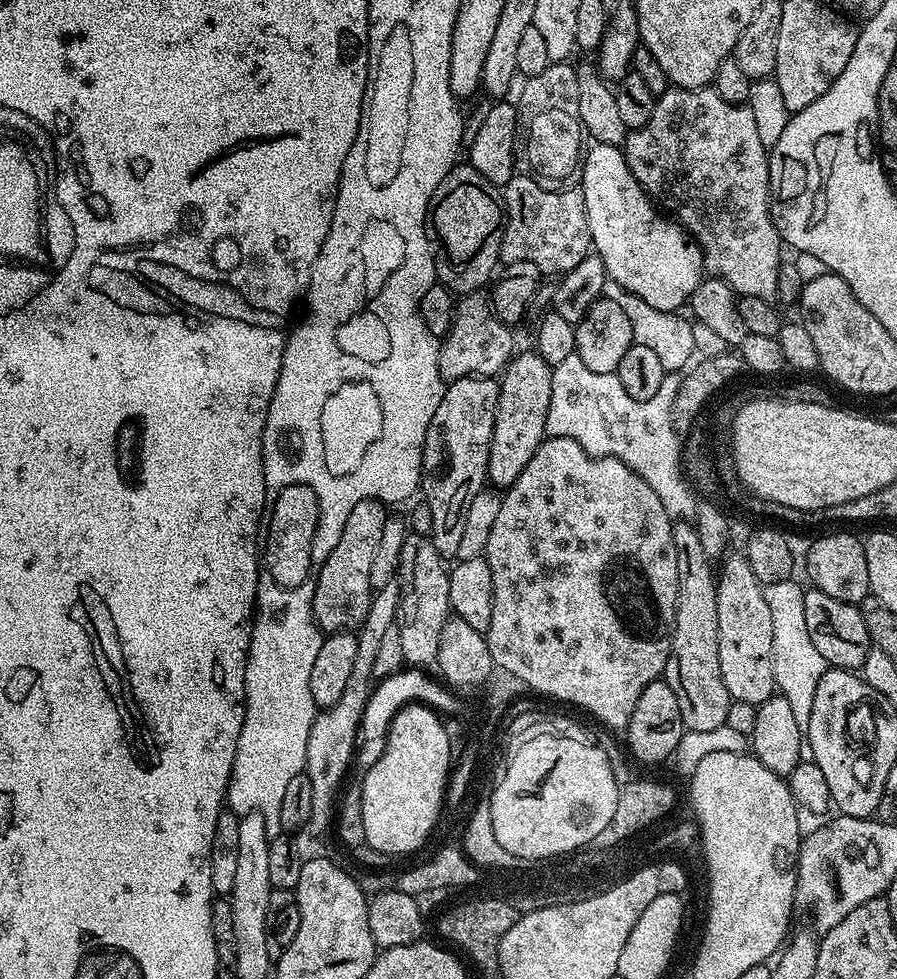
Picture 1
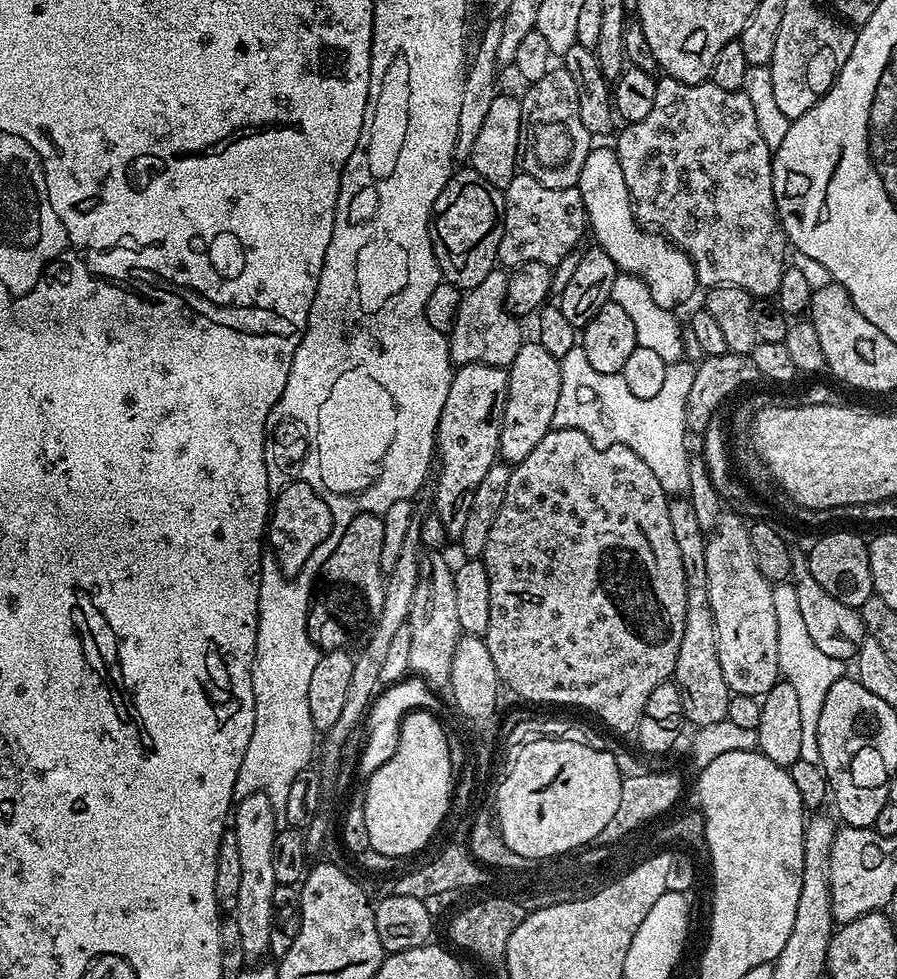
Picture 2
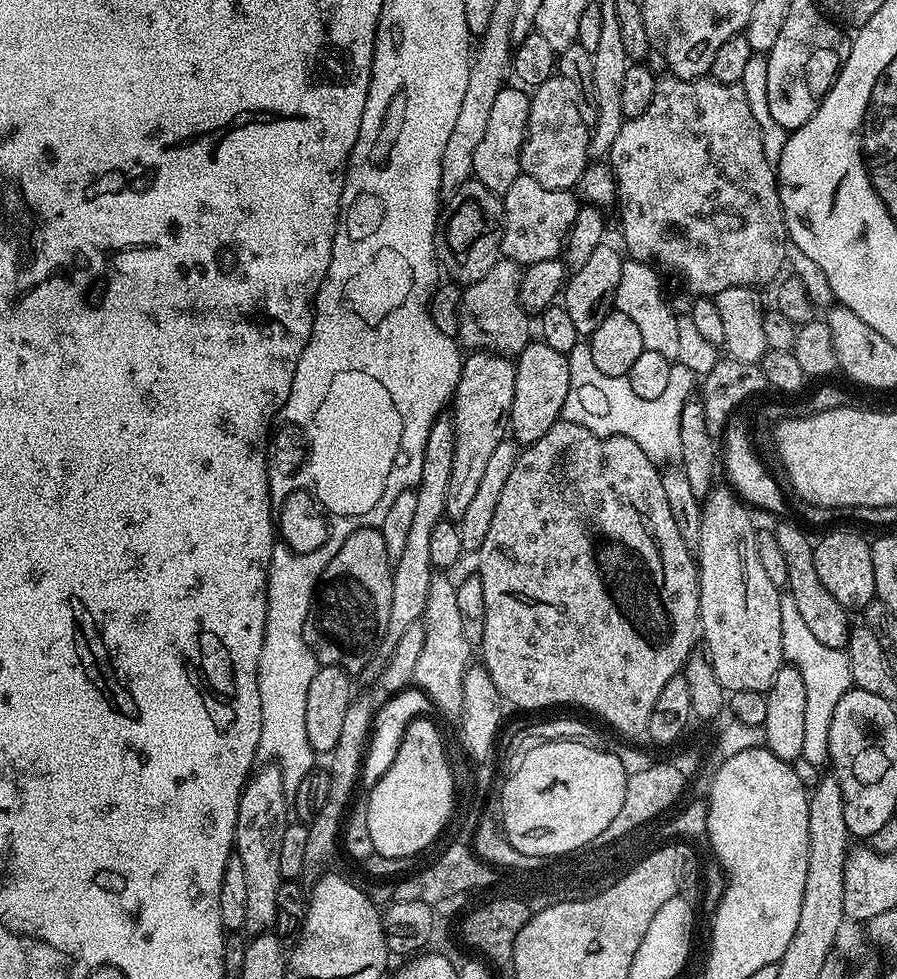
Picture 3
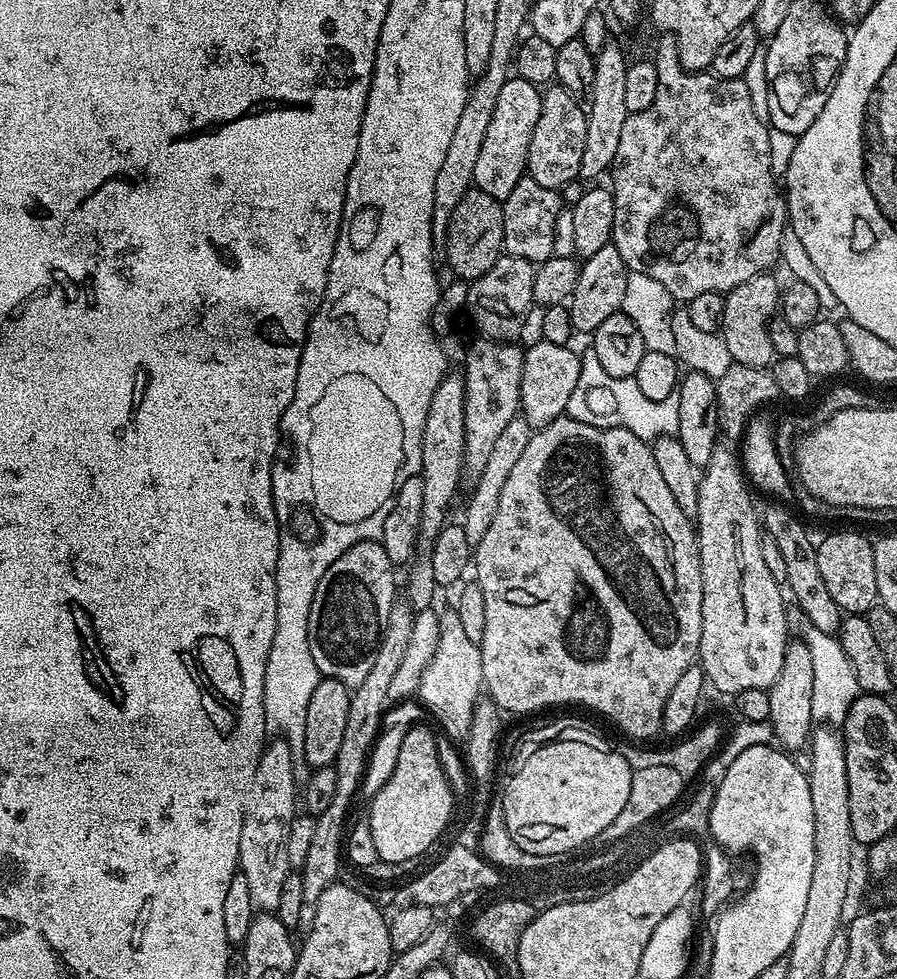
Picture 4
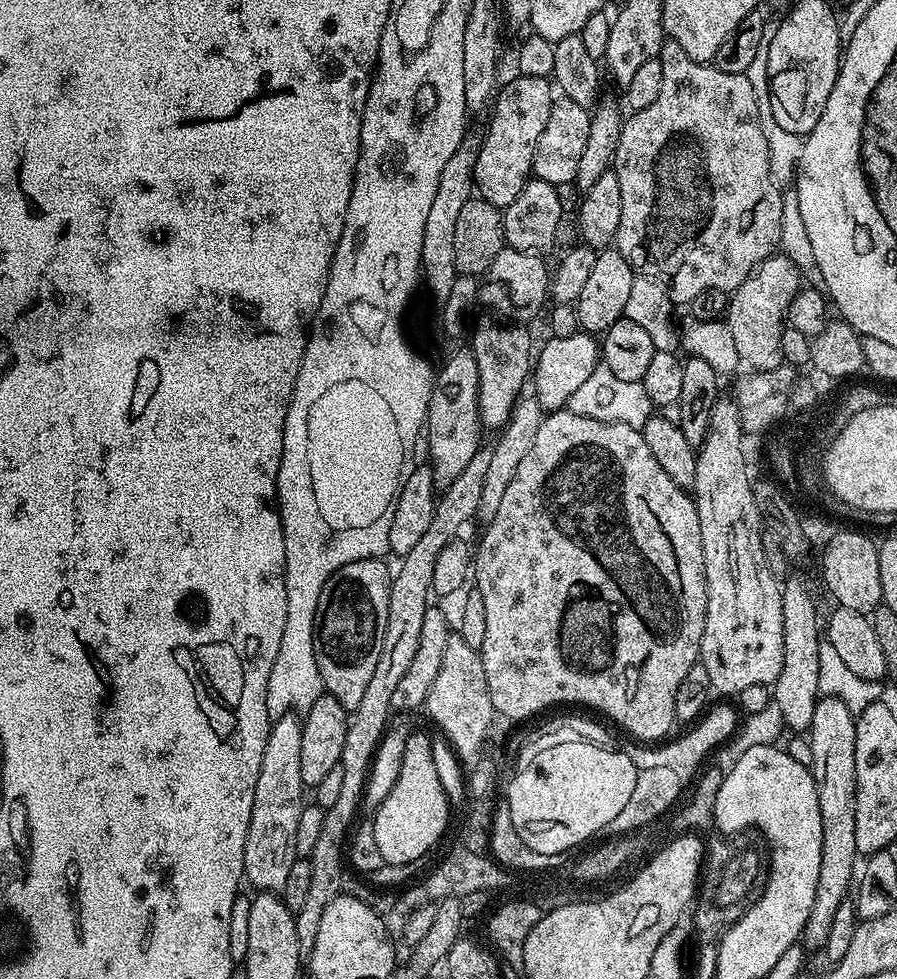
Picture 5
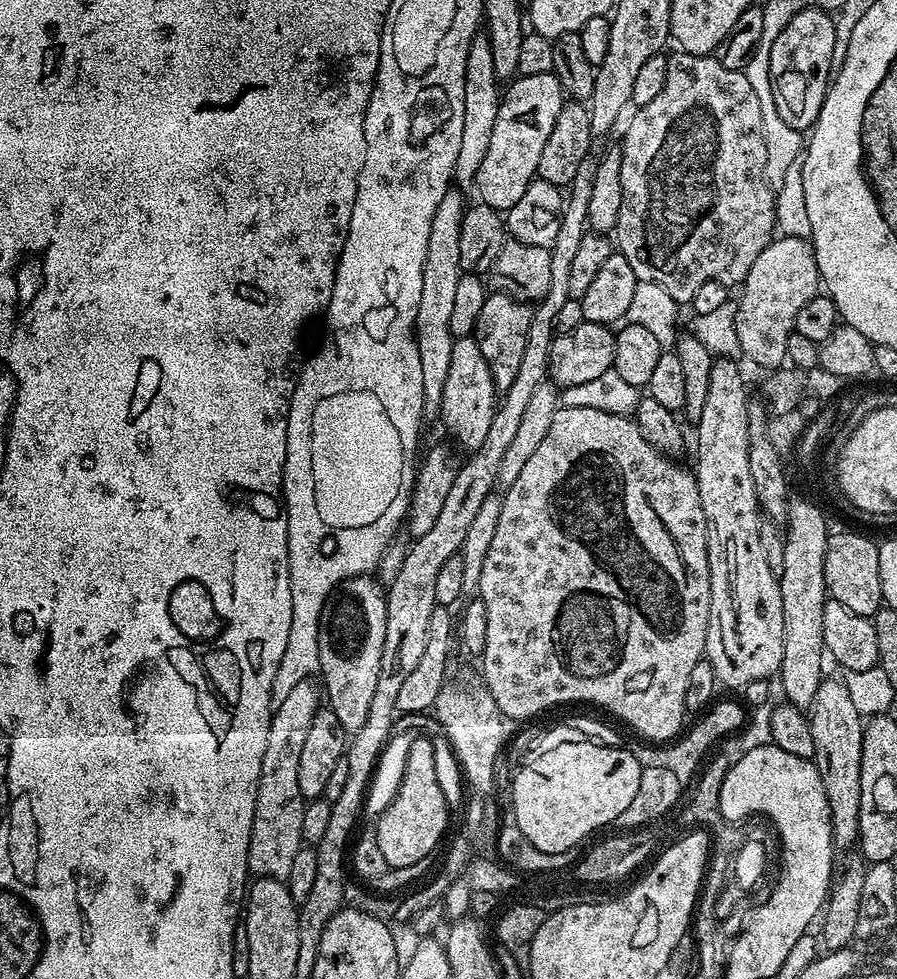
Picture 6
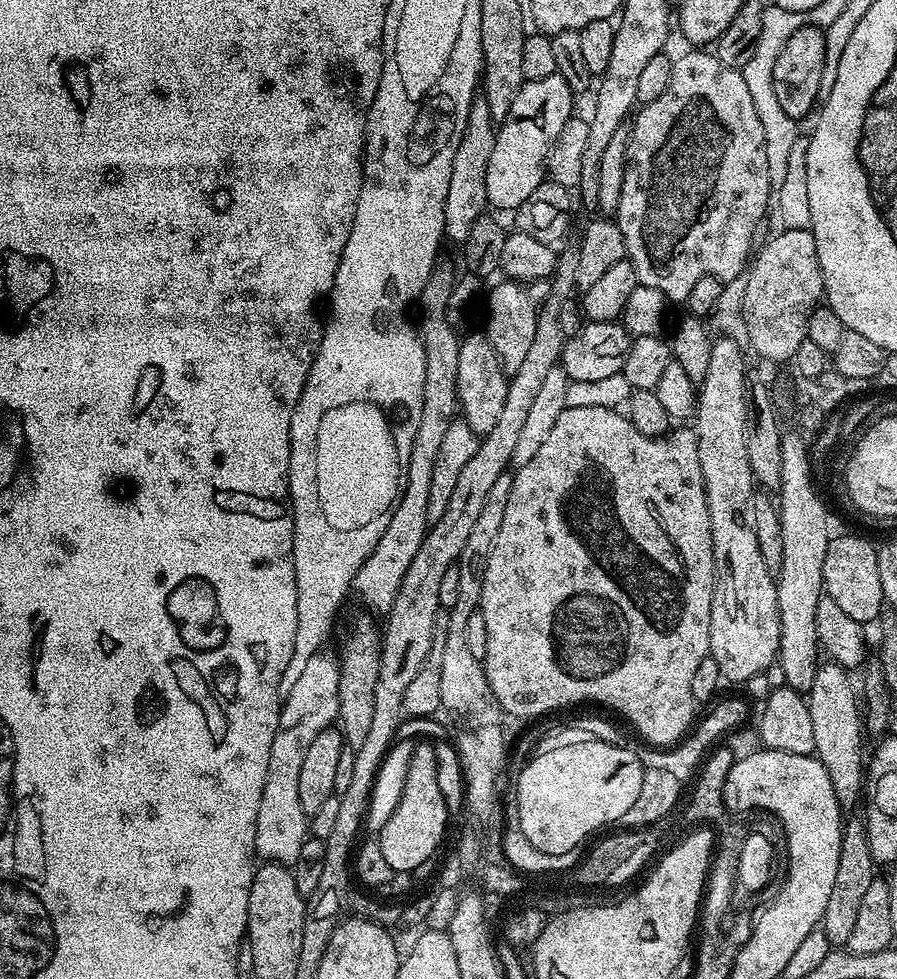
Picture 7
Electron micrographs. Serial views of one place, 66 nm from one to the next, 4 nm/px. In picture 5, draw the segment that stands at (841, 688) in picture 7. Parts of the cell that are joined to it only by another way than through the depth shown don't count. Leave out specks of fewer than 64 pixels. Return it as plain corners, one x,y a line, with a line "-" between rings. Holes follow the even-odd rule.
820,696
814,706
814,718
806,739
810,742
810,771
818,790
818,810
822,810
822,866
818,869
818,888
814,890
814,906
806,918
803,943
809,949
823,949
834,910
849,897
858,872
858,853
854,842
854,806
856,805
856,775
854,774
854,730
856,716
846,702
836,696

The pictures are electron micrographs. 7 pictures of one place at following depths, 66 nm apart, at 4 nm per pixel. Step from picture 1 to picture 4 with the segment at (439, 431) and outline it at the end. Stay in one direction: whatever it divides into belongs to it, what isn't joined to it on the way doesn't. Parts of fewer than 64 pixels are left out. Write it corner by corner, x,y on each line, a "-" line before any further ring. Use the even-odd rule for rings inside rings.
476,338
464,356
462,375
466,386
464,399
466,446
463,475
465,481
475,482
479,478
497,438
501,436
505,426
519,413
523,361
524,348
519,343
483,338

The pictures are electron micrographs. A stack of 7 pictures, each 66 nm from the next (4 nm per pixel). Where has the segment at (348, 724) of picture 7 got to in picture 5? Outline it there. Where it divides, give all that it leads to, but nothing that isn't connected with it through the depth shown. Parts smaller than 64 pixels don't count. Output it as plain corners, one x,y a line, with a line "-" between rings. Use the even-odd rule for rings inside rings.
366,558
342,566
324,583
322,594
318,597
318,610
314,618
314,658
324,679
324,692
338,698
338,702
342,702
349,714
356,711
358,702
362,702
366,686
374,675
374,666
378,666
378,654
382,654
382,638
386,634
386,614
390,606
393,577
384,562
380,558

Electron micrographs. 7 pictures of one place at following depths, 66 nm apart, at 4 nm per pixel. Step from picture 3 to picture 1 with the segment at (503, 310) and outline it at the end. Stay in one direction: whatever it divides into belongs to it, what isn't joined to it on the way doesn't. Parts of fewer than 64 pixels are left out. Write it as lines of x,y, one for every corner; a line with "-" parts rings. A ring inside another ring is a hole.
483,291
461,295
456,302
450,330
440,340
438,370
442,378
445,382
451,382
467,376
499,377
514,355
512,331
509,325
497,318
491,299

